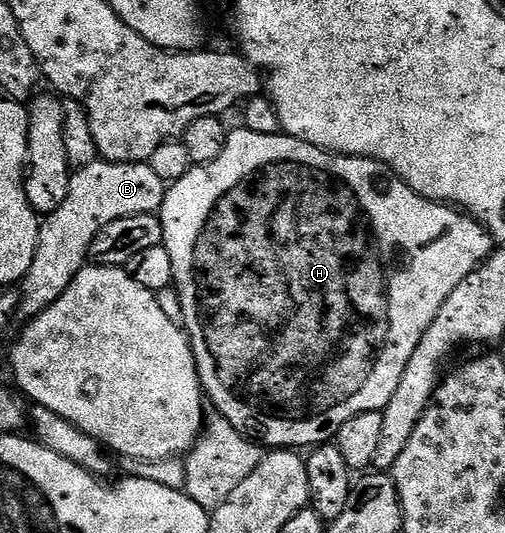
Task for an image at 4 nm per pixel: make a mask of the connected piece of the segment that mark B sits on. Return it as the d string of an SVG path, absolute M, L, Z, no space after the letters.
M102 159L89 163L89 167L81 167L71 174L69 191L65 195L65 203L57 207L57 211L46 214L39 226L39 242L37 251L33 255L33 263L29 271L23 276L21 292L19 295L18 316L30 319L41 311L48 309L53 302L61 299L61 295L73 283L75 276L88 264L91 244L101 231L109 223L117 219L125 219L142 213L158 214L163 207L163 196L167 194L168 186L152 171L150 164L117 163L116 161L104 161Z

